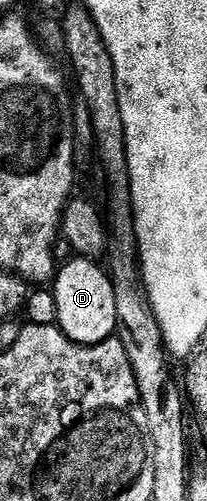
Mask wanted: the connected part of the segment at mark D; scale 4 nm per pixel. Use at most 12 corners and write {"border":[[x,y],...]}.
{"border":[[71,257],[53,280],[59,330],[87,347],[119,326],[111,277]]}

